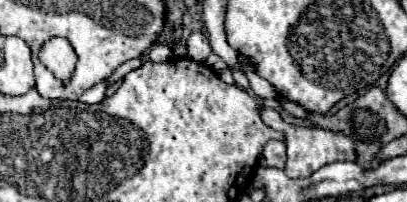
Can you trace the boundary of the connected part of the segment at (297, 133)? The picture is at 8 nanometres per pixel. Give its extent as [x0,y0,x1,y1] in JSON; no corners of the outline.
[261,107,355,179]

